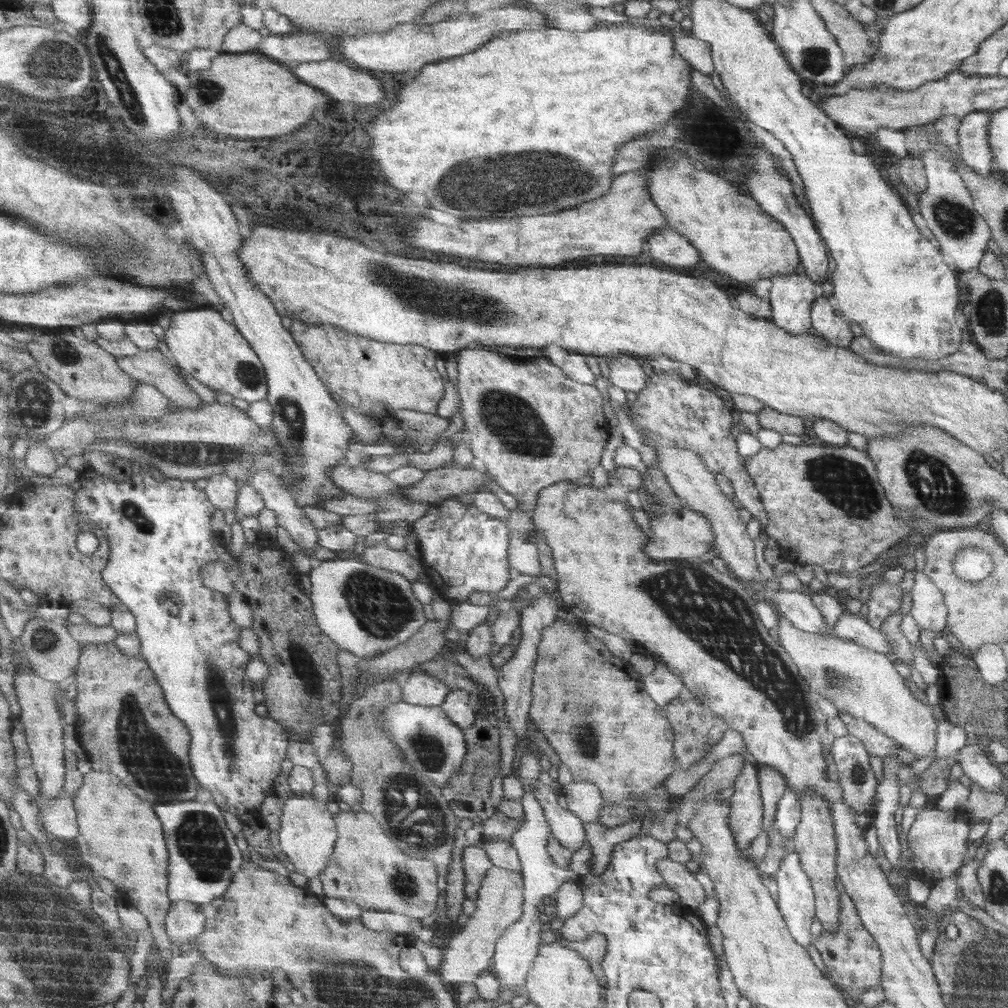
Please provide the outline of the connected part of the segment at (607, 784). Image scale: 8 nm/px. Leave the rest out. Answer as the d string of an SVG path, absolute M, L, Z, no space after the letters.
M557 620L556 625L546 630L543 643L539 648L539 659L536 665L535 686L533 687L533 707L531 708L531 720L537 725L537 728L548 738L550 744L561 757L561 760L572 770L574 780L591 780L598 784L602 789L604 798L612 803L636 803L636 799L642 799L650 791L656 790L661 784L678 769L675 742L677 734L675 728L668 718L666 708L660 706L654 697L649 696L647 686L642 682L642 674L638 673L631 661L626 661L613 654L602 640L596 638L587 624L580 621L579 624Z

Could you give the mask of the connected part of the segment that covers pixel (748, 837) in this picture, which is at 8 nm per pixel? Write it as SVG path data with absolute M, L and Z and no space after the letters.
M752 763L743 764L741 773L733 784L734 794L729 798L731 812L728 826L735 833L740 849L763 831L763 804L759 787L759 769Z

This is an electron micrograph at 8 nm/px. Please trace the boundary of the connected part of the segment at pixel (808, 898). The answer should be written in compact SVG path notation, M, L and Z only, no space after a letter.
M793 850L781 860L775 877L777 880L776 902L792 938L803 947L810 946L810 944L813 944L810 925L812 924L812 918L816 914L815 896L809 876L804 872L800 857L796 851Z

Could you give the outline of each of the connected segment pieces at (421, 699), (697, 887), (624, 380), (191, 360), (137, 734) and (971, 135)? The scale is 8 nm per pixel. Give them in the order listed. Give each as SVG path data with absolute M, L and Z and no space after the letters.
M423 670L411 672L404 691L404 701L424 706L442 706L451 694L444 681Z
M662 857L659 860L659 868L666 879L667 886L673 888L682 896L682 904L686 907L697 909L706 899L706 893L686 864L672 860L670 857Z
M622 355L621 357L609 357L608 364L611 368L609 379L612 384L624 390L637 394L648 388L648 374L638 362L637 356Z
M175 308L173 312L176 314L171 315L172 323L166 331L166 342L171 349L173 358L178 361L179 367L191 373L192 377L210 389L221 390L233 397L247 400L249 403L269 398L271 390L267 369L247 336L244 336L236 324L230 324L221 312L209 308L190 308L190 310Z
M114 642L89 643L83 650L76 672L79 706L79 741L88 753L96 770L113 772L123 778L132 790L153 804L166 804L176 800L196 800L196 786L201 782L196 776L191 759L193 736L191 729L171 709L171 704L160 686L156 671L144 656L124 654Z
M976 111L963 116L958 130L961 159L980 176L994 176L995 165L988 147L988 123L993 112Z

